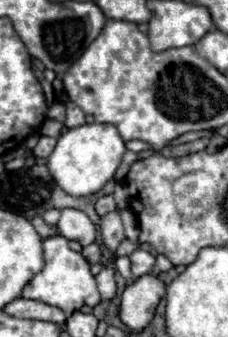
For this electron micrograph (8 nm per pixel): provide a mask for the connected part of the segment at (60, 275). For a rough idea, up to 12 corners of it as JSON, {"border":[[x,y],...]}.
{"border":[[46,238],[22,298],[76,312],[100,304],[88,260]]}

